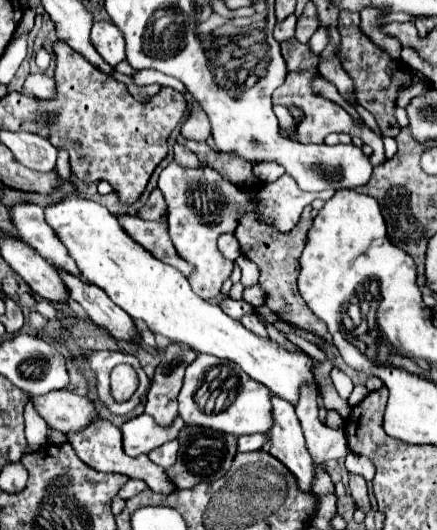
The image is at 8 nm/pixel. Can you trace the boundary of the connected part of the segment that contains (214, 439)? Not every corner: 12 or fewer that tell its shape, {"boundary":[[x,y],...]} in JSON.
{"boundary":[[186,425],[178,461],[178,489],[212,483],[230,469],[236,437]]}

